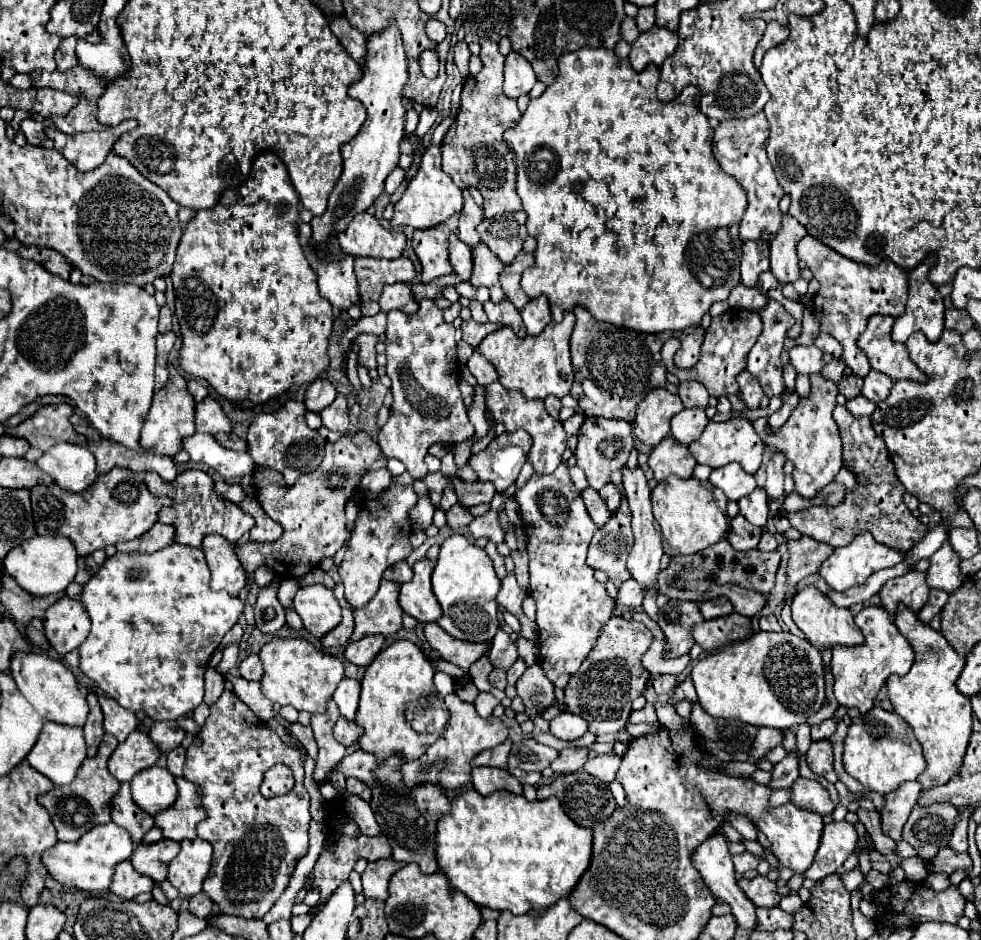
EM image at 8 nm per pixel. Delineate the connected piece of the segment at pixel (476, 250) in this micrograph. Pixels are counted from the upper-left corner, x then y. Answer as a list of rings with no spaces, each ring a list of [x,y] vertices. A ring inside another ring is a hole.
[[[484,242],[476,244],[472,248],[472,286],[486,286],[490,290],[490,300],[492,302],[500,302],[504,300],[504,290],[498,284],[498,276],[500,270],[504,268],[504,264],[500,262],[500,258],[496,254],[492,254],[492,250],[488,250],[488,246]]]

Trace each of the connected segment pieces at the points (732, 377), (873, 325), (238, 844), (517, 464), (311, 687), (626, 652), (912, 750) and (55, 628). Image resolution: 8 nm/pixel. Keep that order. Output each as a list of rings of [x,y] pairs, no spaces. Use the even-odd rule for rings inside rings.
[[[728,310],[726,314],[712,318],[712,324],[706,330],[702,350],[700,350],[700,360],[696,362],[696,366],[692,366],[688,370],[680,370],[674,366],[674,360],[672,360],[672,356],[676,354],[676,338],[674,336],[664,342],[660,354],[662,354],[666,368],[672,374],[676,374],[676,378],[680,382],[682,380],[698,380],[708,388],[710,396],[716,396],[716,398],[730,396],[730,394],[738,394],[736,376],[746,368],[746,354],[750,352],[756,338],[760,336],[760,330],[762,330],[762,322],[760,322],[760,316],[756,312],[752,312],[752,310]]]
[[[876,314],[868,320],[866,332],[860,336],[860,348],[866,352],[870,366],[888,374],[892,380],[926,382],[926,374],[912,362],[906,346],[890,338],[894,318]]]
[[[224,692],[220,700],[210,708],[210,716],[204,722],[200,734],[194,738],[186,752],[184,778],[192,780],[202,790],[202,802],[208,818],[198,824],[198,836],[208,840],[214,848],[214,862],[210,874],[204,880],[204,892],[220,906],[224,914],[242,918],[262,918],[282,896],[290,884],[290,876],[308,852],[308,822],[310,822],[310,796],[304,788],[304,768],[300,764],[298,750],[286,746],[276,732],[272,732],[234,692]],[[274,764],[286,764],[292,768],[296,786],[292,792],[278,798],[264,798],[260,794],[262,776]]]
[[[526,430],[504,432],[494,438],[486,450],[470,456],[468,464],[478,474],[478,480],[488,480],[498,492],[502,492],[518,478],[530,448],[532,438]]]
[[[272,638],[268,644],[264,644],[258,652],[262,664],[264,664],[264,676],[260,680],[262,692],[266,698],[280,706],[294,706],[296,710],[306,712],[324,712],[326,700],[334,694],[336,686],[344,678],[344,664],[340,658],[330,656],[314,644],[310,644],[304,638]]]
[[[614,616],[604,624],[596,646],[564,690],[568,710],[586,718],[592,734],[608,734],[626,726],[632,712],[632,700],[642,694],[650,678],[650,672],[642,666],[642,656],[650,644],[652,632],[642,622]]]
[[[874,706],[866,714],[852,718],[844,740],[844,768],[866,788],[890,794],[900,782],[916,780],[924,772],[924,756],[912,728],[900,720],[896,712],[886,712],[880,706]]]
[[[60,598],[48,608],[44,616],[44,628],[52,648],[64,656],[84,642],[90,630],[90,618],[80,602],[72,598]]]

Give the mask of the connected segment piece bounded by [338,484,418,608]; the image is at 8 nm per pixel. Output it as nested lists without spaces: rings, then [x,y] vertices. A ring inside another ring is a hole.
[[[392,484],[388,490],[384,490],[378,498],[364,500],[364,504],[358,510],[358,518],[354,522],[348,550],[344,554],[344,560],[338,568],[338,574],[344,584],[344,596],[352,604],[352,608],[362,608],[368,604],[374,594],[378,592],[378,584],[382,580],[384,570],[394,566],[396,562],[406,560],[412,554],[410,544],[410,512],[416,506],[418,496],[412,486],[408,484]]]

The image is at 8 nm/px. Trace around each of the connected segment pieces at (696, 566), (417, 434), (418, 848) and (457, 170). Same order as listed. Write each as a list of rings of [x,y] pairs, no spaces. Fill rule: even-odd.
[[[726,538],[720,542],[712,544],[706,550],[700,550],[696,554],[688,556],[672,556],[668,568],[660,570],[658,574],[658,586],[660,594],[668,598],[678,598],[678,600],[692,600],[700,602],[704,594],[710,590],[712,584],[724,586],[724,584],[736,584],[748,590],[756,590],[760,594],[768,594],[774,586],[774,576],[780,564],[780,554],[778,552],[760,552],[760,550],[750,550],[750,552],[738,552],[734,550]]]
[[[422,300],[420,306],[426,308],[418,308],[418,312],[414,314],[388,314],[384,344],[394,406],[390,420],[378,434],[384,456],[402,460],[414,480],[420,480],[428,473],[424,458],[432,444],[458,444],[474,434],[474,426],[468,420],[458,388],[460,368],[456,358],[454,326],[442,320],[442,310],[430,304],[430,300]]]
[[[356,748],[352,754],[342,758],[340,764],[336,764],[336,770],[340,770],[346,778],[354,776],[362,780],[372,790],[372,812],[376,816],[376,822],[380,824],[382,832],[390,840],[392,846],[392,858],[396,862],[408,864],[416,862],[424,874],[438,872],[436,860],[434,860],[434,836],[436,836],[436,822],[440,814],[446,814],[450,810],[450,802],[444,796],[444,790],[436,784],[418,784],[414,788],[408,788],[402,780],[400,766],[404,764],[404,758],[400,754],[392,754],[384,758],[384,762],[378,764],[378,758],[372,758],[374,754],[364,752]]]
[[[482,38],[480,46],[482,46],[480,58],[484,66],[476,76],[472,76],[472,88],[466,88],[466,100],[462,100],[458,116],[450,126],[450,130],[446,132],[440,144],[440,150],[442,150],[442,170],[448,172],[450,178],[462,190],[476,186],[484,196],[482,216],[492,218],[496,214],[522,210],[522,204],[514,186],[516,184],[514,152],[502,140],[504,130],[516,126],[522,114],[516,106],[516,100],[508,98],[502,92],[502,70],[504,70],[506,58],[500,54],[498,44],[492,42],[490,38]],[[480,146],[492,146],[492,148],[480,148]]]

